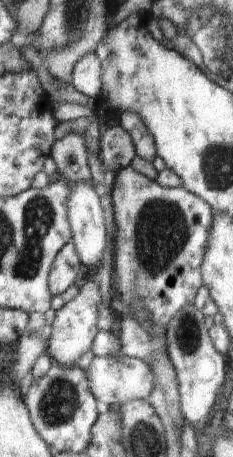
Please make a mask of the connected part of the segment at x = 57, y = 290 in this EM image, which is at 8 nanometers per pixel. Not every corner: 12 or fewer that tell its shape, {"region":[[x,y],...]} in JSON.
{"region":[[71,241],[61,248],[48,283],[52,297],[85,277]]}

